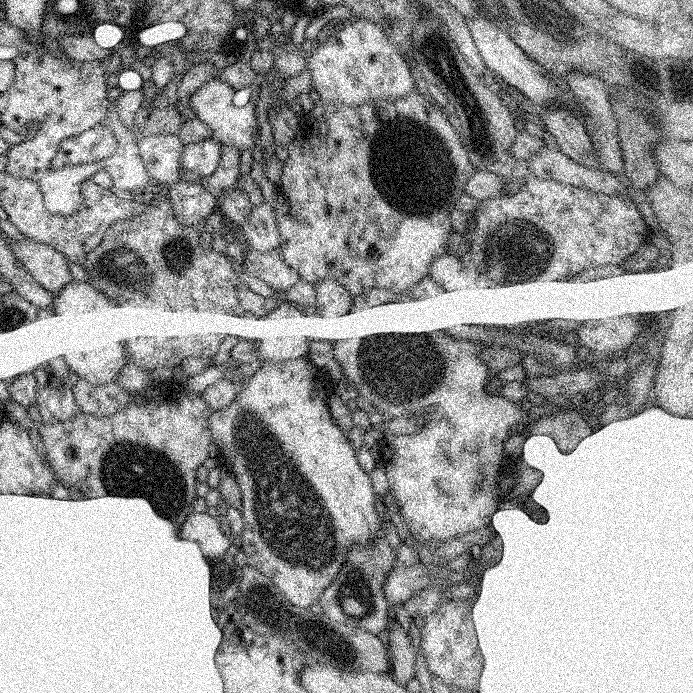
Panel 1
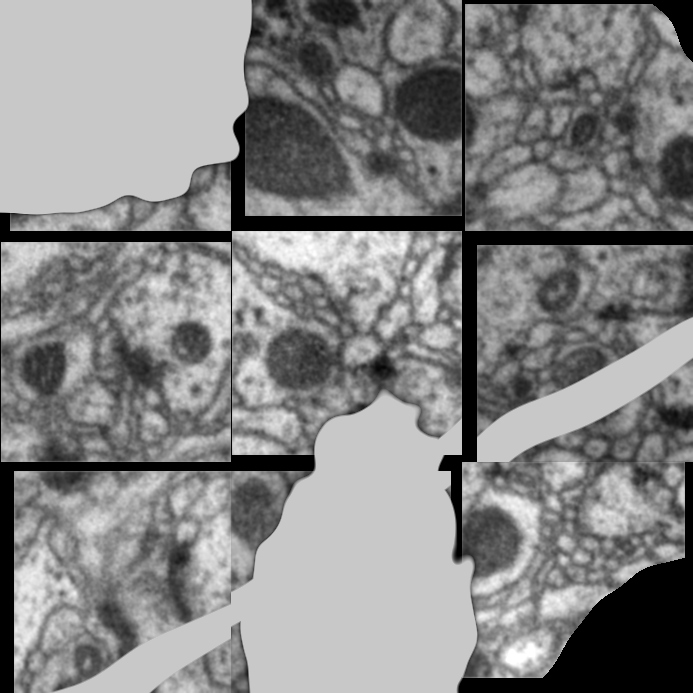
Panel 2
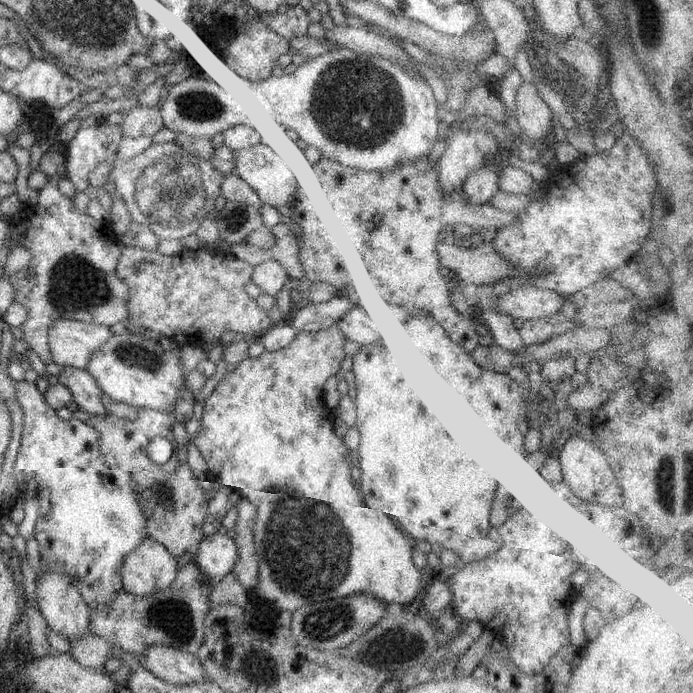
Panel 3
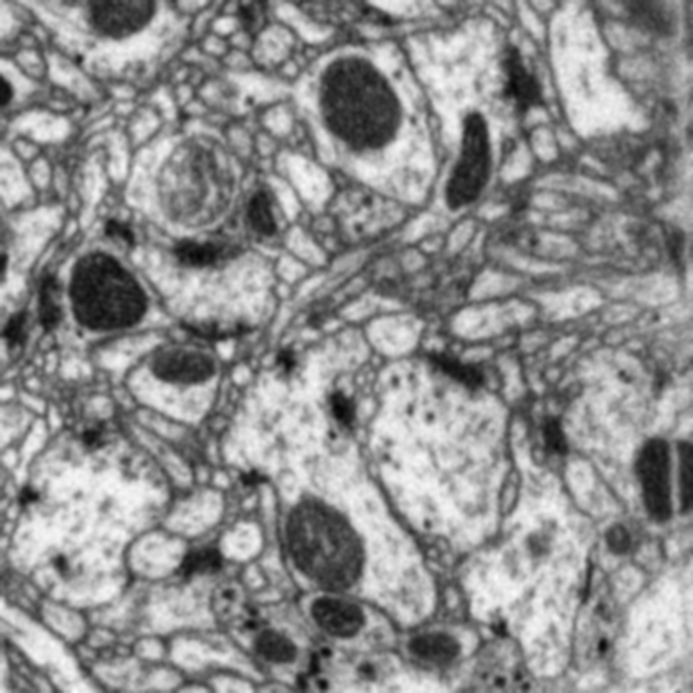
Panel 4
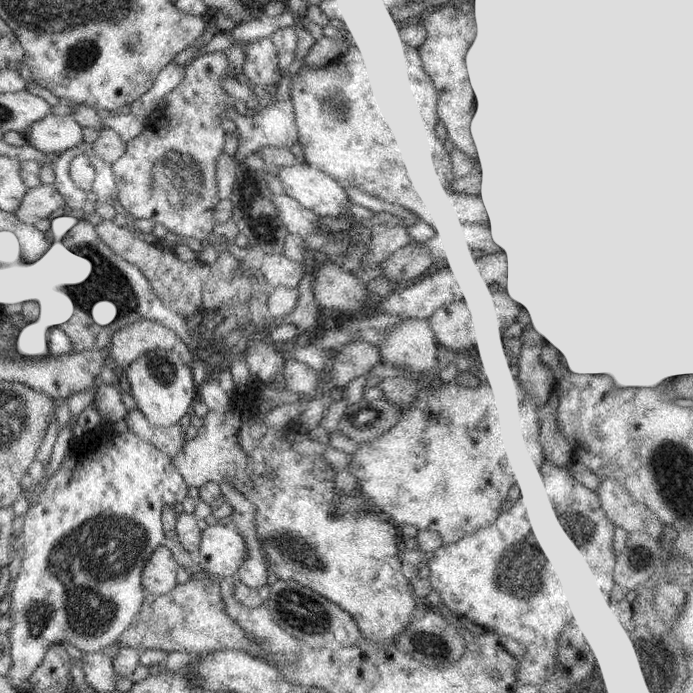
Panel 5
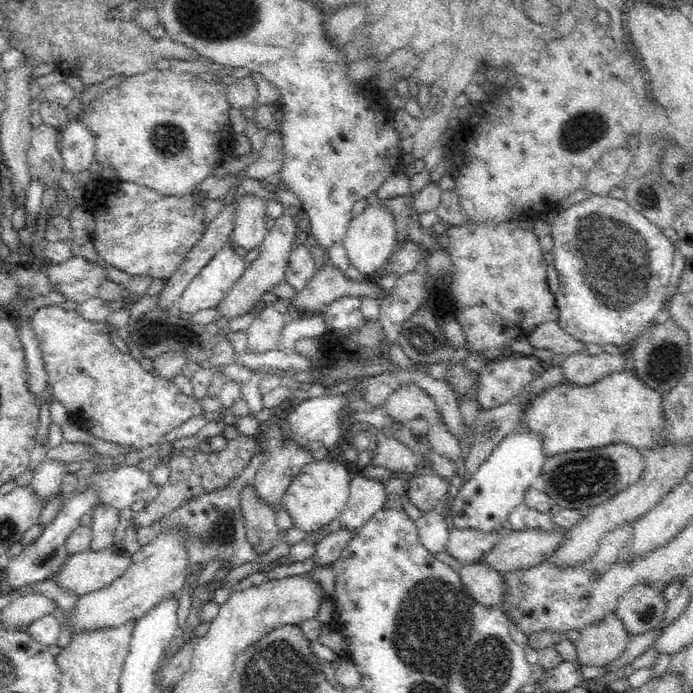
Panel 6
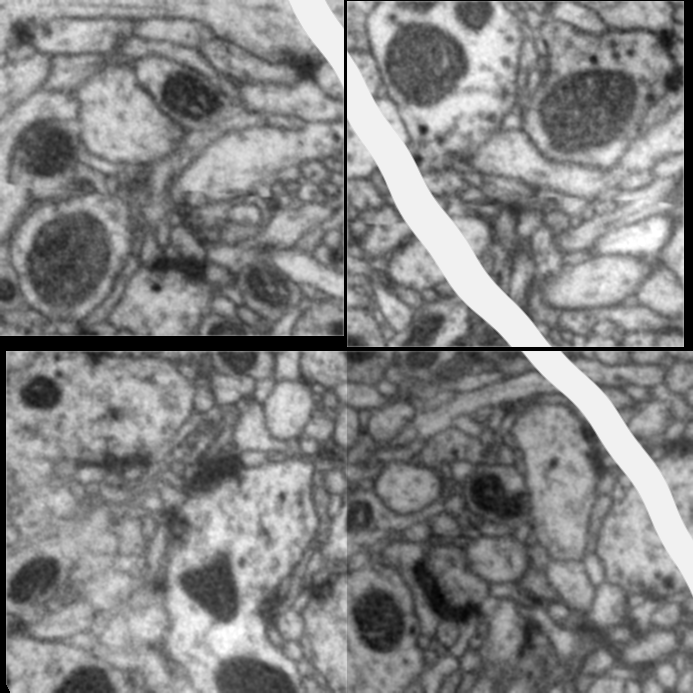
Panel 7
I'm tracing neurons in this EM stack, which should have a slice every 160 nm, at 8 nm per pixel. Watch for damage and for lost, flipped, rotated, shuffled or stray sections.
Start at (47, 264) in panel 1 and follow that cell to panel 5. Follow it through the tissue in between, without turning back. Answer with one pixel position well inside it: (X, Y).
(125, 345)

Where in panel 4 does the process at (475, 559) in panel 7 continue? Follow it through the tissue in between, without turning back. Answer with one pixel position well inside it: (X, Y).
(274, 45)

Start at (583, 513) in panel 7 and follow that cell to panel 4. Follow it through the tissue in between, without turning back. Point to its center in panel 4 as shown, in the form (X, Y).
(182, 177)

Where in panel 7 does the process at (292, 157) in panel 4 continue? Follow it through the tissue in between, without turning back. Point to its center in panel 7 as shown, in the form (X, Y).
(404, 487)

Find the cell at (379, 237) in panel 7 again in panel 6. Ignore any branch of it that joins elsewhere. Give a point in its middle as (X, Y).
(367, 496)

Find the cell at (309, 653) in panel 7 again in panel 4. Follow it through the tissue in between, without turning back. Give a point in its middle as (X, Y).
(468, 76)

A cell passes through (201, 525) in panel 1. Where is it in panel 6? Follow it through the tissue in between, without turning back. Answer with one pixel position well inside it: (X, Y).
(485, 502)

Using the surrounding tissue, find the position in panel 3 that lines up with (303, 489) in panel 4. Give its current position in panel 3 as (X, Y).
(295, 501)

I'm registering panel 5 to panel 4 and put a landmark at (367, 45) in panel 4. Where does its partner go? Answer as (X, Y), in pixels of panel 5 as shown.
(345, 55)

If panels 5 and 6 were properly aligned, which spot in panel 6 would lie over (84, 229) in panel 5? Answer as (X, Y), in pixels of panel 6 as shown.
(146, 523)

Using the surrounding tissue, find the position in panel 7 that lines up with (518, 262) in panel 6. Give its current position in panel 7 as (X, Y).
(151, 315)

